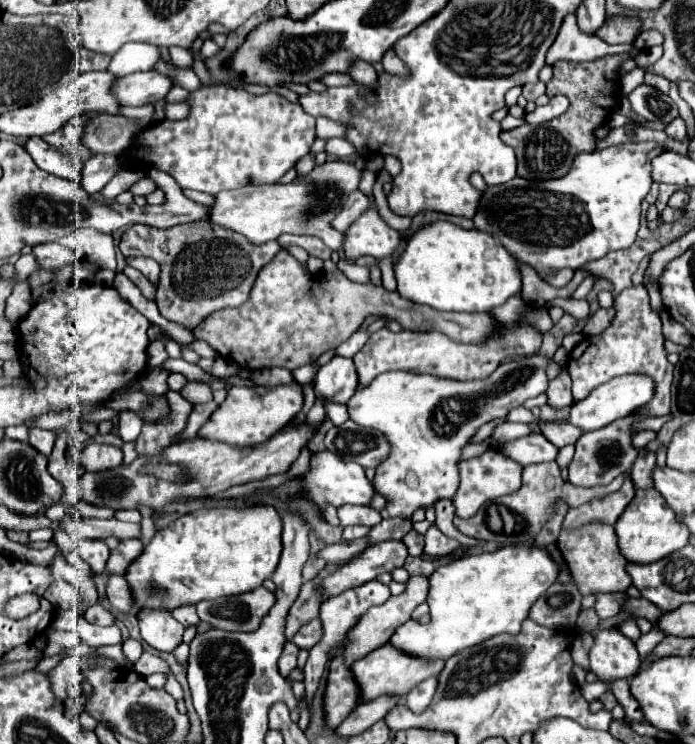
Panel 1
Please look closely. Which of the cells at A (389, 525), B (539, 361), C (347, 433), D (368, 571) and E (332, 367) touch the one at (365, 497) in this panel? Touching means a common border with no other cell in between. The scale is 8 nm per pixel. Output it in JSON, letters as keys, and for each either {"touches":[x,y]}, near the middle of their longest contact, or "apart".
{"A":"apart","B":{"touches":[374,487]},"C":{"touches":[345,460]},"D":"apart","E":"apart"}

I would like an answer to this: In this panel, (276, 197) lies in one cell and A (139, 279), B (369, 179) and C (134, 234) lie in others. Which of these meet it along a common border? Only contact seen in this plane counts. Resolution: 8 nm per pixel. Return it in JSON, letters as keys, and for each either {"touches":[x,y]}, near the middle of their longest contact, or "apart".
{"A":"apart","B":{"touches":[360,177]},"C":{"touches":[239,233]}}

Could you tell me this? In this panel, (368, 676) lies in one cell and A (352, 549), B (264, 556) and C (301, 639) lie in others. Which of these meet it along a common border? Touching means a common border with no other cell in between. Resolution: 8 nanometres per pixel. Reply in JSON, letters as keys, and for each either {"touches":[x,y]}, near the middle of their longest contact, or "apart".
{"A":"apart","B":"apart","C":"apart"}

